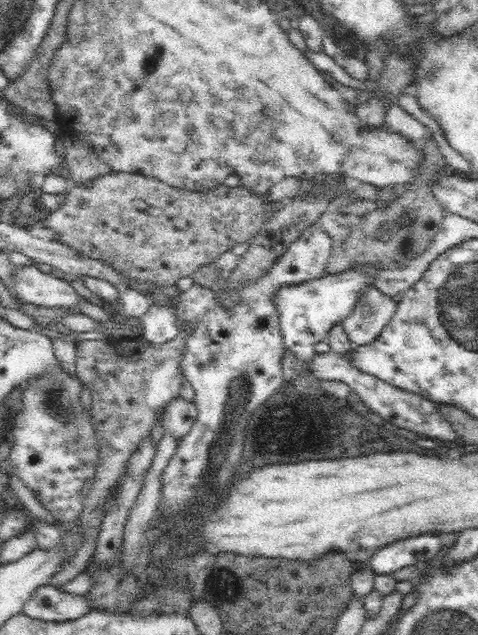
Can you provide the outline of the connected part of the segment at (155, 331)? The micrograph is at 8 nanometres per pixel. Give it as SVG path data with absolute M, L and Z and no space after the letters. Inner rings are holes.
M154 306L149 308L142 316L144 325L144 336L150 347L164 347L166 342L170 342L176 335L178 330L178 318L176 312L171 312L167 308Z

